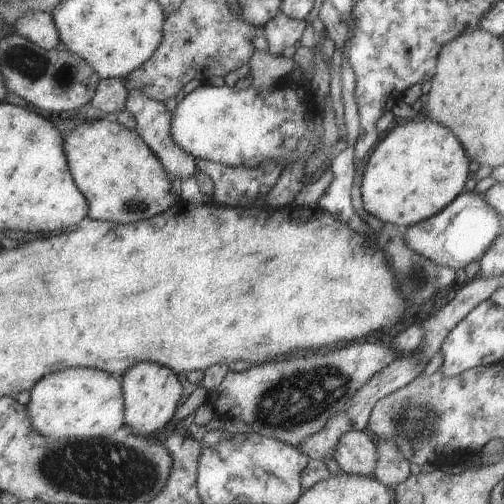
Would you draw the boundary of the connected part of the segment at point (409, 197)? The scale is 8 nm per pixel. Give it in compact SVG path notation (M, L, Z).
M426 117L411 120L410 122L406 122L406 124L396 126L396 128L394 128L394 130L392 130L386 138L384 138L384 140L380 140L380 142L376 143L374 152L370 152L365 161L366 170L364 170L364 176L361 184L364 209L368 214L382 220L382 222L394 224L396 227L410 227L418 224L418 222L422 222L432 216L435 216L438 212L441 212L444 208L446 208L446 206L449 206L460 194L462 194L464 187L466 186L466 182L469 180L469 176L471 175L471 161L468 159L468 156L466 155L462 144L458 141L458 138L446 126L443 126L435 121L428 121Z

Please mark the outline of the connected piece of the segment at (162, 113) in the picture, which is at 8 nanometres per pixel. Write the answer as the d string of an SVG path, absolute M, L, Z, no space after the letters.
M130 90L128 93L127 102L125 105L127 109L136 120L137 126L135 132L146 142L146 145L158 156L164 170L168 172L168 175L172 180L174 178L181 178L182 181L186 178L190 178L192 174L197 175L197 160L190 154L186 153L186 150L182 149L182 146L178 146L172 139L172 116L173 112L170 112L163 102L158 102L150 96L146 96L142 90Z

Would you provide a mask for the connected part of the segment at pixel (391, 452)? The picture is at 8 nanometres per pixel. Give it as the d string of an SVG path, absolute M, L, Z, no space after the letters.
M376 440L376 444L378 460L376 460L376 470L371 476L376 478L380 484L394 490L404 480L410 478L411 464L402 456L402 452L392 440Z

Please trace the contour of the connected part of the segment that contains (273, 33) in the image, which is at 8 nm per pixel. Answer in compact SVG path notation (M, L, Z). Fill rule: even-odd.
M282 10L274 14L261 30L261 34L266 38L269 47L269 53L274 56L280 56L282 51L301 40L307 22L304 19L292 19Z

